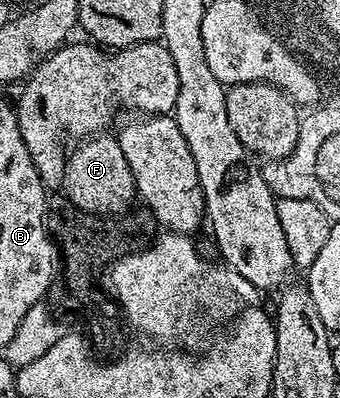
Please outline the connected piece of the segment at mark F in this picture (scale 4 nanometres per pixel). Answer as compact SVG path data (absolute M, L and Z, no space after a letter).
M97 133L86 138L82 147L68 152L65 169L63 192L74 203L77 211L85 211L88 215L104 215L116 217L126 214L135 203L133 174L123 157L123 149L119 145L116 134Z

